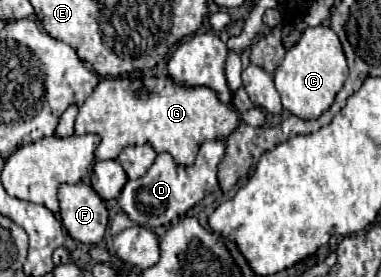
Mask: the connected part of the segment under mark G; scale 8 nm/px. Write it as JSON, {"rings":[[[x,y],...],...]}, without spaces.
{"rings":[[[167,76],[149,82],[149,88],[143,80],[103,78],[81,106],[75,118],[75,134],[97,134],[101,138],[95,160],[115,160],[125,146],[149,144],[155,152],[167,150],[179,164],[191,164],[203,140],[227,138],[235,124],[239,124],[239,112],[229,104],[219,104],[209,88],[175,88]]]}

